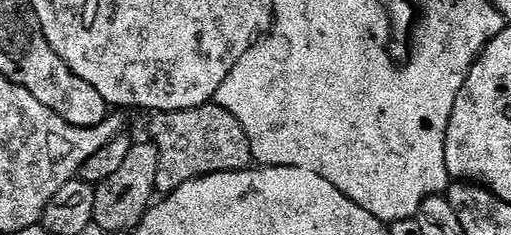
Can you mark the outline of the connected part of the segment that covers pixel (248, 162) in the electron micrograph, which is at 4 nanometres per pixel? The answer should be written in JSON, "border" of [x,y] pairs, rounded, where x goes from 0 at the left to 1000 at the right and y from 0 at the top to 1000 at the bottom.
{"border":[[[423,434],[397,438],[380,464],[356,464],[354,472],[315,472],[299,485],[295,604],[303,609],[313,672],[313,732],[305,757],[305,804],[315,834],[325,834],[348,787],[364,787],[364,770],[380,770],[397,745],[411,736],[434,736],[436,728],[481,728],[495,706],[493,621],[489,583],[481,583],[481,549],[458,498],[458,481],[446,481]]]}

